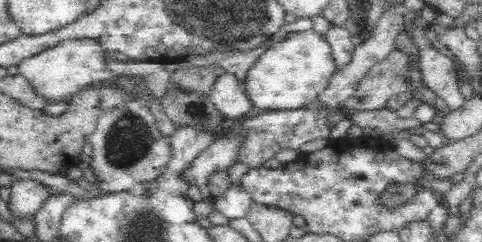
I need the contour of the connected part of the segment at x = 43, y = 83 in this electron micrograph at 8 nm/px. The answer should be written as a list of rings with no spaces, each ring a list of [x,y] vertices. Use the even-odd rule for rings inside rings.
[[[91,37],[62,40],[55,46],[21,62],[18,65],[18,72],[37,89],[37,93],[49,98],[49,104],[65,100],[92,82],[106,81],[114,76],[108,69],[105,47],[101,45],[99,39]]]

